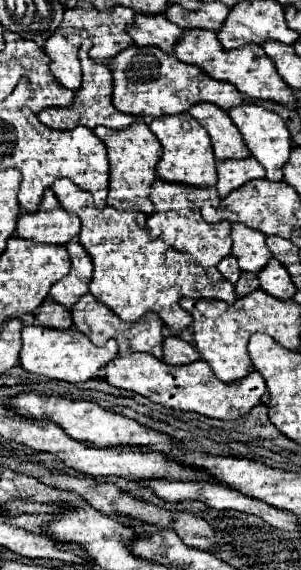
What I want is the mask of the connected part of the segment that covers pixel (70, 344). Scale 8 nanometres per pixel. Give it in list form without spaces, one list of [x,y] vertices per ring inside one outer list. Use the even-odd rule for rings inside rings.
[[[25,326],[23,328],[23,348],[19,354],[19,364],[27,372],[41,374],[53,380],[65,382],[85,382],[95,376],[99,368],[111,362],[119,354],[117,342],[111,338],[105,346],[95,346],[85,334],[79,330],[51,330],[47,326]]]

